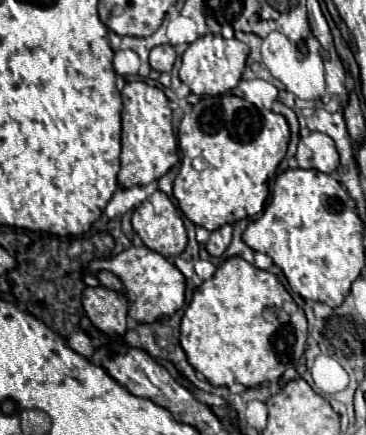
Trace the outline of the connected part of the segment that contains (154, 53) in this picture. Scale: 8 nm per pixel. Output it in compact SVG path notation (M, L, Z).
M158 45L150 51L150 67L156 71L168 73L176 61L176 53L172 45Z

